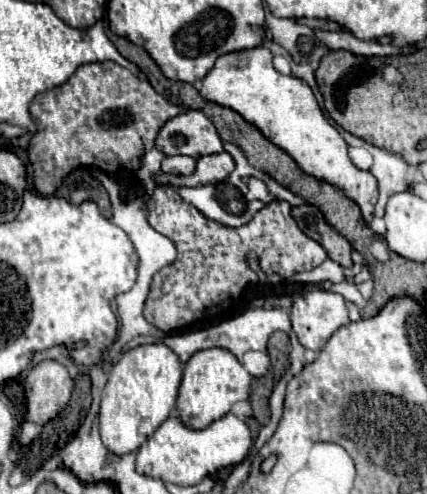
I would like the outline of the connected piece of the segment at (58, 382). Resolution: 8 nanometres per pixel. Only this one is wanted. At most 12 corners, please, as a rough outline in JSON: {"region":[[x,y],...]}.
{"region":[[62,363],[32,367],[26,419],[44,425],[68,405],[74,381]]}

